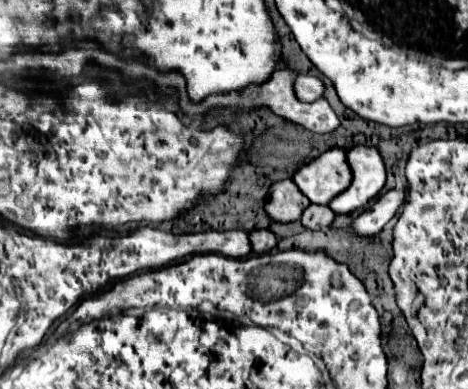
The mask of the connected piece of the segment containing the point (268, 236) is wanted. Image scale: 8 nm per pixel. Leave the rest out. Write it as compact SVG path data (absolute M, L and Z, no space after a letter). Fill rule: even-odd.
M260 229L260 231L250 231L248 233L248 239L250 239L250 247L252 247L252 253L256 255L262 255L266 251L272 251L276 249L276 235L270 233L268 229Z

